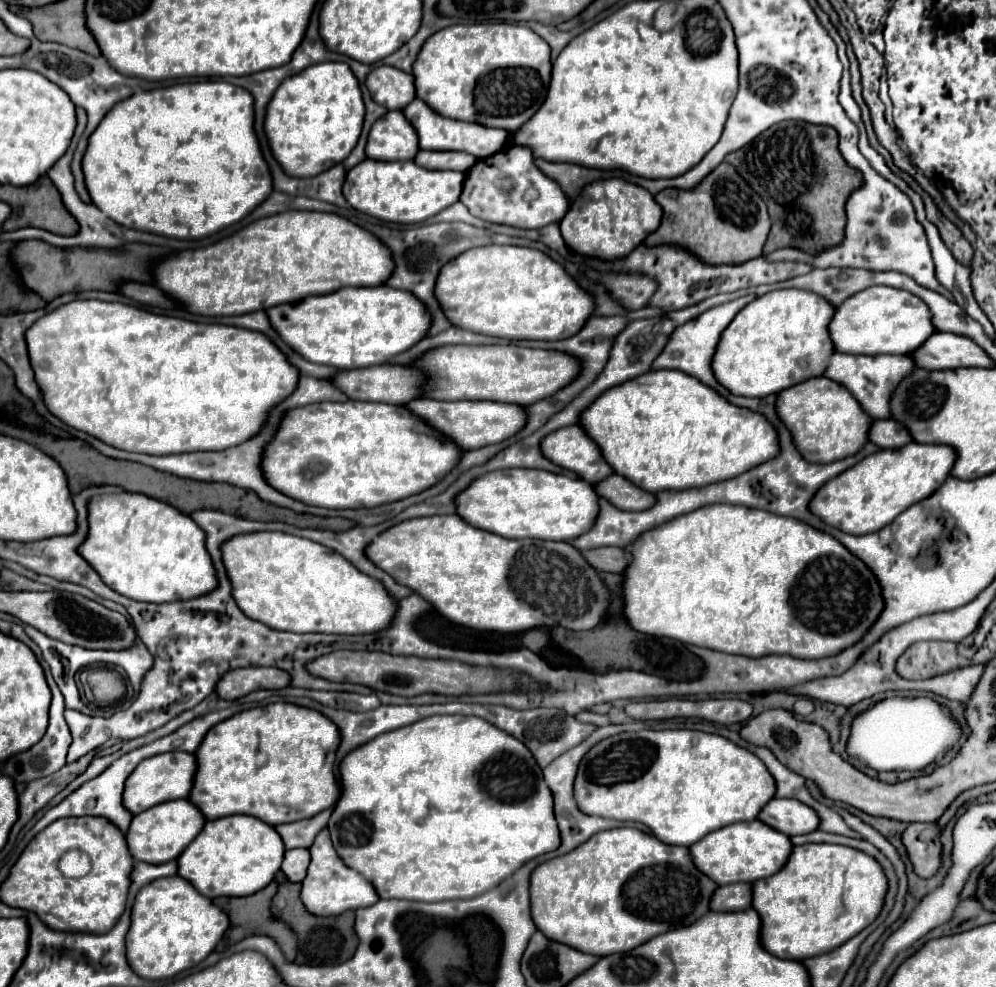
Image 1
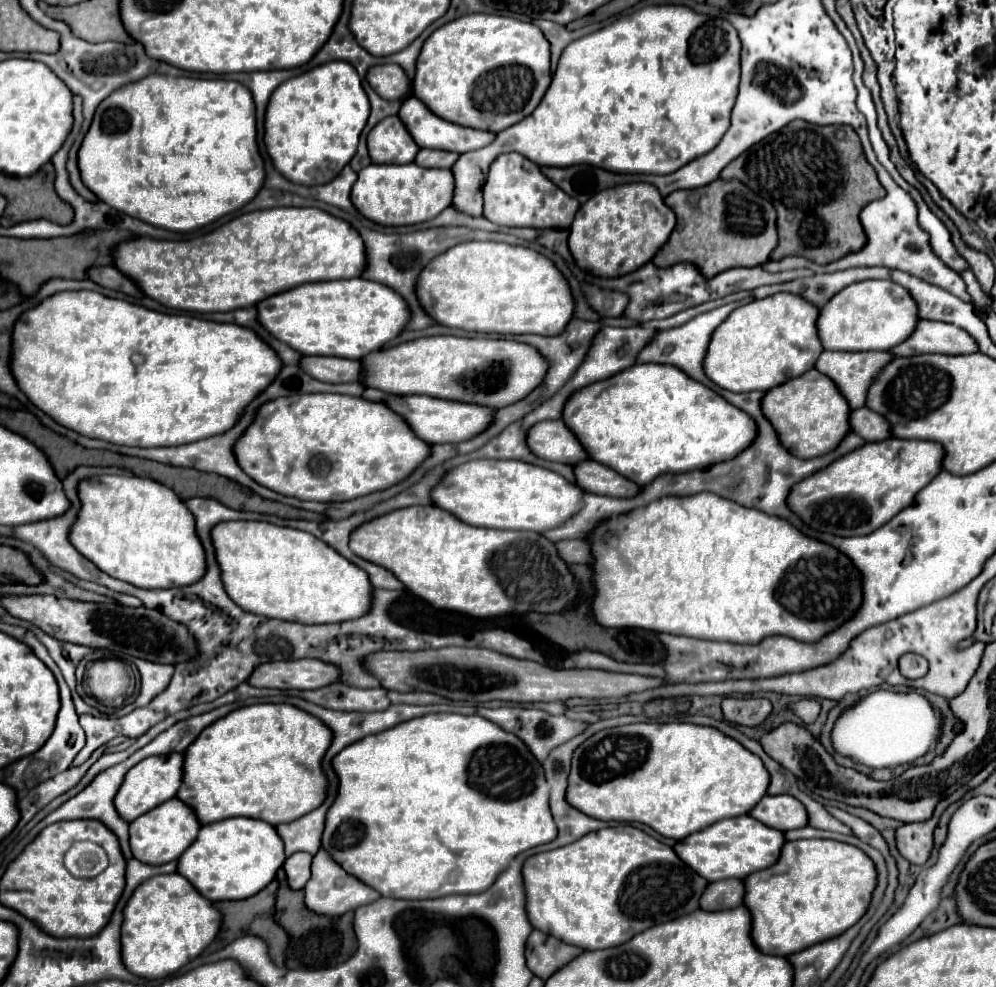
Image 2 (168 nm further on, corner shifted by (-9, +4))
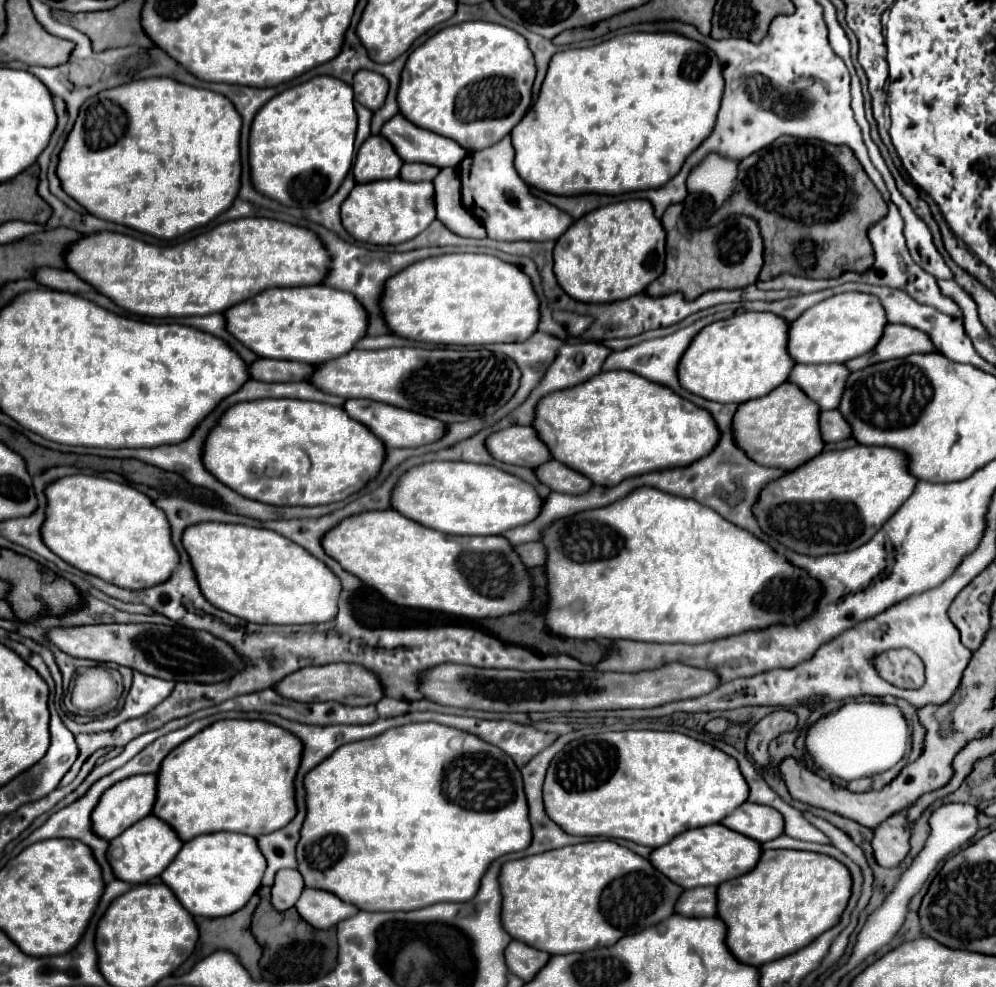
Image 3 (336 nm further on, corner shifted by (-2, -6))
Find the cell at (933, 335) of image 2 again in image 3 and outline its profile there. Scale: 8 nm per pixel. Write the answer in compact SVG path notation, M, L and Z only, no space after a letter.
M888 324L888 328L884 328L884 334L882 334L880 342L876 344L876 348L864 356L848 360L846 368L860 370L860 368L866 368L868 364L884 362L890 358L904 358L904 356L918 354L918 352L934 352L934 348L932 348L932 344L928 344L928 336L924 336L924 332L916 332L914 328L902 326L902 324Z

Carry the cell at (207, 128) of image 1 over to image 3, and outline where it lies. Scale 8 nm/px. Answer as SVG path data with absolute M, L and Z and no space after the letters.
M164 76L134 80L134 82L116 86L116 88L110 88L110 90L102 90L96 96L88 98L80 106L78 118L76 118L72 130L68 132L68 138L60 150L56 176L62 182L62 190L70 198L74 198L80 206L84 206L90 214L94 214L96 218L104 218L104 220L134 228L138 232L150 234L160 240L174 240L178 236L184 236L186 232L206 226L218 214L226 212L226 208L232 206L232 202L236 200L238 188L240 188L240 172L242 172L242 168L240 168L240 128L242 128L242 116L236 112L234 104L222 94L216 94L206 88L194 88L194 86L176 82L172 78L164 78Z

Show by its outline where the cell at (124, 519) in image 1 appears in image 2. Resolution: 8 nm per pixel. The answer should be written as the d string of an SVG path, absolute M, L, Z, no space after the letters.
M97 476L79 484L79 498L83 506L79 522L71 530L71 544L105 574L111 574L111 578L145 590L163 590L191 586L207 572L205 548L195 530L195 516L171 488L137 476Z

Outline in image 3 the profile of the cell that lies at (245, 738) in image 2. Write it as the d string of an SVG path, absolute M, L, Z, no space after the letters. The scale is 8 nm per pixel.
M218 720L182 742L162 760L152 814L166 822L182 842L210 832L238 832L252 838L276 832L296 814L292 778L298 766L300 740L290 732L264 724L264 720Z

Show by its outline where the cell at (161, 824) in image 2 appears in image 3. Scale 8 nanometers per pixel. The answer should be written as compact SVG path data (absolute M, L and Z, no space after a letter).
M150 814L150 816L142 818L140 822L136 822L134 826L130 826L120 836L116 836L110 842L110 846L124 848L124 856L110 862L114 876L128 884L144 884L144 882L160 876L160 872L164 872L164 868L174 860L176 852L180 852L182 840L172 832L172 828L168 828L162 820L158 820L156 816Z

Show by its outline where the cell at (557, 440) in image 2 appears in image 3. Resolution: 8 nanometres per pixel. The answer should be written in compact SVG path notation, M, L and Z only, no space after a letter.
M510 426L486 438L488 452L506 464L536 468L552 456L532 426Z

